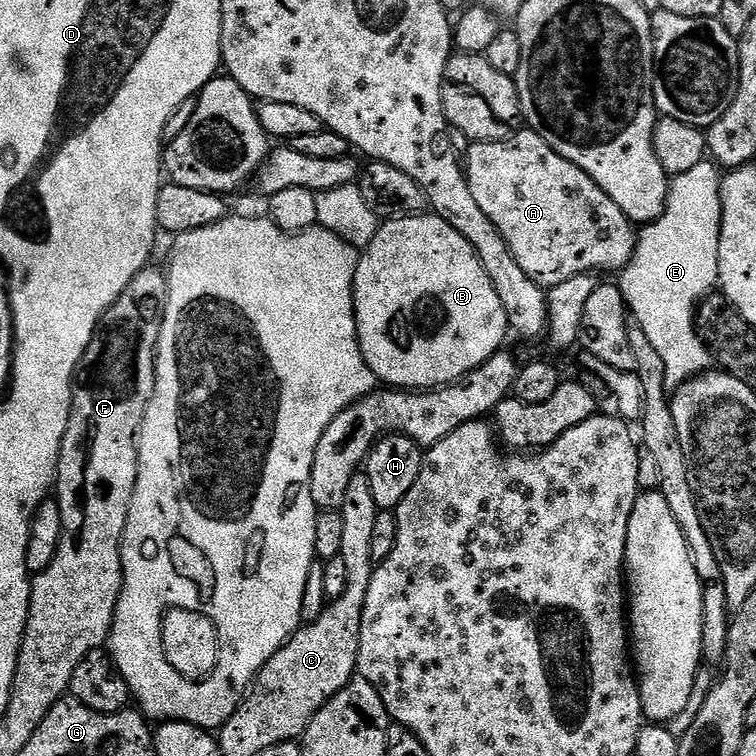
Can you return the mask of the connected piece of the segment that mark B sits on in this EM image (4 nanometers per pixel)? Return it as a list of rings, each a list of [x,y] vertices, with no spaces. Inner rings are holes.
[[[421,214],[418,216],[401,216],[395,220],[381,223],[374,234],[368,247],[363,249],[362,255],[356,262],[356,277],[352,283],[352,297],[354,298],[354,310],[356,311],[356,329],[360,339],[360,349],[366,358],[366,366],[374,370],[377,381],[389,388],[401,390],[431,390],[433,388],[447,388],[455,384],[466,374],[470,374],[478,366],[482,366],[487,360],[505,347],[504,339],[510,336],[506,310],[502,306],[502,298],[494,291],[494,286],[482,270],[482,262],[478,262],[478,254],[474,254],[474,246],[450,226],[441,216],[435,214]]]

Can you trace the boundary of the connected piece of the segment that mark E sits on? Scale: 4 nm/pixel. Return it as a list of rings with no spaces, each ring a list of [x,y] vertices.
[[[712,162],[671,177],[663,212],[639,229],[632,260],[618,276],[630,316],[641,324],[662,358],[668,390],[696,379],[710,364],[708,347],[696,333],[696,309],[720,283],[721,179],[721,169]]]

